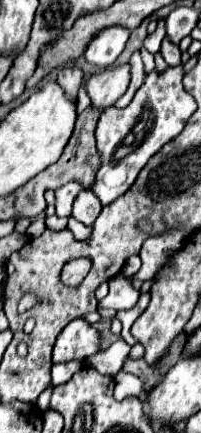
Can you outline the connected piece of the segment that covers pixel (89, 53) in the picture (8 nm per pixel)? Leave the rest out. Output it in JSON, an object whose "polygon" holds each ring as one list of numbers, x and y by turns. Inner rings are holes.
{"polygon":[[119,25,103,29,101,33,95,35,95,39,89,41,89,45,85,49,85,59,103,69,113,65,113,61,125,49,129,35,131,35,131,31,125,27,119,27]]}

